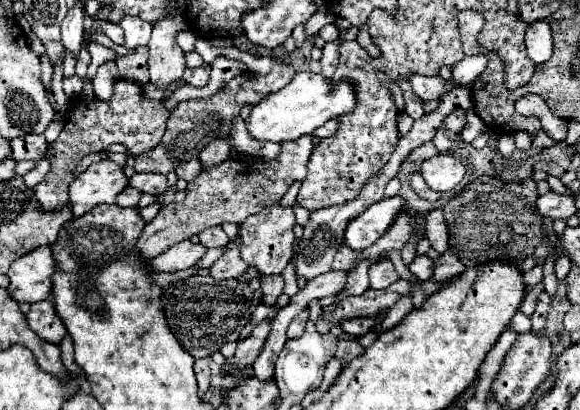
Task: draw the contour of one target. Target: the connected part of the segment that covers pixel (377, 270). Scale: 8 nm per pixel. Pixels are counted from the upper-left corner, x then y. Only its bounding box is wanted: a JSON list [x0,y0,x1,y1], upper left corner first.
[368,259,400,289]

